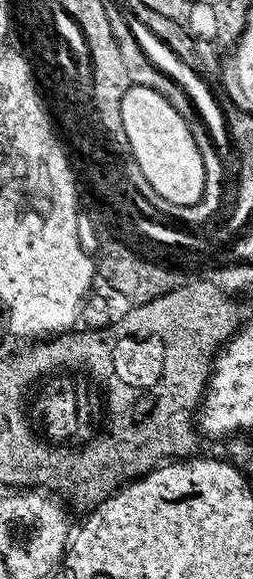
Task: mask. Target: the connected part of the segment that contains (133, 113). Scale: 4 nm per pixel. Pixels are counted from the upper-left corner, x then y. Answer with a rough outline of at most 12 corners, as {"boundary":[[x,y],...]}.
{"boundary":[[132,85],[126,148],[168,206],[203,200],[205,167],[169,99]]}

